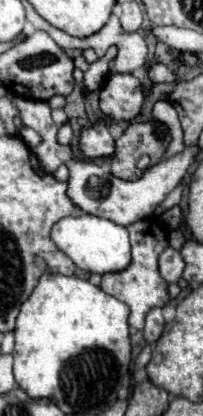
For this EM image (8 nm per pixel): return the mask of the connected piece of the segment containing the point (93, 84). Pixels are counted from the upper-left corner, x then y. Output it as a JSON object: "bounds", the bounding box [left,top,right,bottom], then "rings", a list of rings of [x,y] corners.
{"bounds":[84,46,118,94],"rings":[[[112,46],[104,58],[96,60],[94,64],[90,64],[90,68],[84,72],[84,84],[86,84],[86,92],[88,94],[94,92],[94,90],[98,90],[98,88],[102,88],[108,72],[110,72],[110,62],[114,60],[116,52],[118,52],[118,48]]]}

